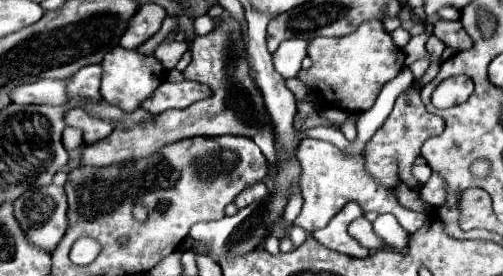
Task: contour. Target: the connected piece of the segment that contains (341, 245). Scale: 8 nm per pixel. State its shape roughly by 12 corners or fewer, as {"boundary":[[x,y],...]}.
{"boundary":[[356,202],[346,204],[326,228],[312,236],[330,250],[366,258],[348,234],[348,224],[362,216]]}

